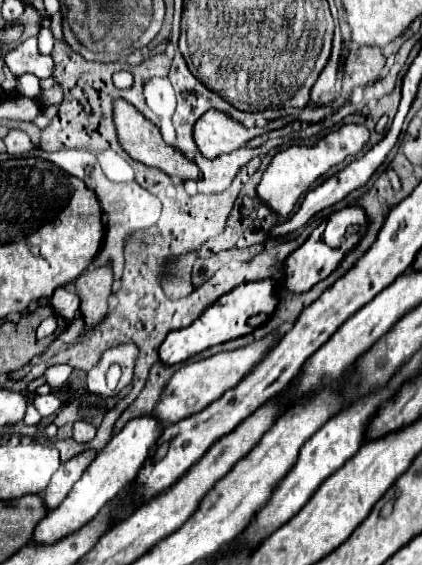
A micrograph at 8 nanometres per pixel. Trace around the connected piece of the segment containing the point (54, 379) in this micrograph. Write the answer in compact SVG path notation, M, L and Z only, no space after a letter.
M55 364L55 366L47 368L47 372L45 372L47 384L51 388L59 388L59 386L63 386L67 382L67 378L71 376L71 372L73 372L71 366L67 366L67 364Z

